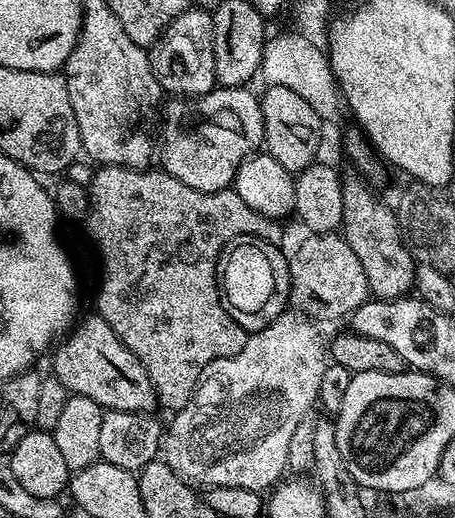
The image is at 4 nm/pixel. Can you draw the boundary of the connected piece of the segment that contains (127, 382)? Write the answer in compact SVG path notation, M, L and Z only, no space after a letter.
M91 312L84 322L76 321L70 333L54 347L54 354L55 359L51 362L55 369L52 370L53 377L61 380L61 384L71 394L89 396L89 400L102 406L104 411L142 414L156 409L157 399L149 372L145 372L141 360L137 360L137 356L125 348L117 332L113 332L113 328L109 328L109 324L105 324L98 313Z

